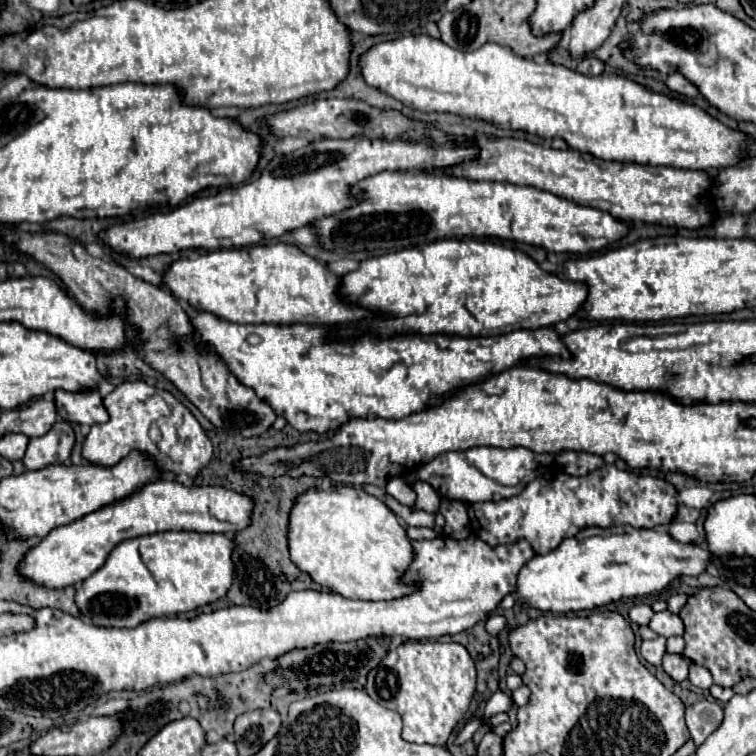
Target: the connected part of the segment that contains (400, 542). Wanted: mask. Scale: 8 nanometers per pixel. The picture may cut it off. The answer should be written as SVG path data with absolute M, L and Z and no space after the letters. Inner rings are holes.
M330 487L328 491L310 489L300 495L290 513L290 557L316 583L348 599L390 601L420 589L420 583L402 581L402 575L414 561L414 547L406 535L406 527L382 499L368 495L360 487Z

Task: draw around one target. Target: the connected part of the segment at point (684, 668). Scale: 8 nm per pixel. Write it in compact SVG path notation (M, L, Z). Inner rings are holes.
M666 653L664 655L664 661L662 661L662 667L664 671L674 679L674 681L684 681L688 679L688 667L690 667L690 659L686 659L684 655L670 655Z

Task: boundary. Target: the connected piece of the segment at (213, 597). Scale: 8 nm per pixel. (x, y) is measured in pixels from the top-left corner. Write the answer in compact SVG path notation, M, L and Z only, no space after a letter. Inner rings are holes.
M164 531L164 533L154 533L154 535L144 535L144 537L136 537L136 539L126 539L120 545L116 545L112 549L112 553L108 555L106 563L102 569L98 569L92 577L88 577L76 591L76 605L80 607L84 617L90 617L96 625L100 627L138 627L138 623L146 623L146 619L156 619L156 617L170 617L170 615L178 615L178 613L190 613L196 611L208 603L214 603L218 599L222 599L226 595L226 591L230 589L230 583L234 581L234 561L230 557L230 551L234 551L234 539L230 539L228 535L218 535L218 533L194 533L194 531Z

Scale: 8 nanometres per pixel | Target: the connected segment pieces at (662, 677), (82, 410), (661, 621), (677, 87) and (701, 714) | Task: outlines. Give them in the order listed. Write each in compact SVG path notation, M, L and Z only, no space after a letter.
M639 658L642 663L648 668L648 670L654 674L660 682L668 689L672 690L672 687L676 684L662 669L661 666L651 666L650 664L646 663L643 658Z
M96 389L84 391L56 391L56 407L70 423L96 425L108 421L108 411L102 403L102 395Z
M660 611L654 613L652 621L650 621L650 629L656 631L662 637L672 637L672 635L684 635L684 623L678 615L670 613L670 611Z
M672 73L666 79L666 85L676 91L678 95L686 95L686 97L696 97L698 95L698 87L694 87L694 83L690 83L682 73Z
M700 701L692 707L686 707L686 725L696 745L704 743L706 737L722 723L722 707L718 703Z

